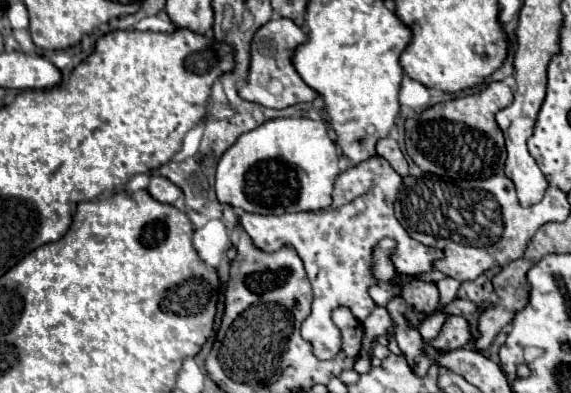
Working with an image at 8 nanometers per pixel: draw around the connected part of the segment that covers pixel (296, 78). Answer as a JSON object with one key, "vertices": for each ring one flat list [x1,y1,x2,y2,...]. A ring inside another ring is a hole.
{"vertices":[[276,17,276,19,270,19,266,25,262,25,252,39,248,77,246,77,246,85,238,89,238,95,246,101,260,103,270,109,286,109,296,103,314,101,318,93,302,81,302,77,296,73,290,61,294,49,304,41,306,41,306,33,286,17],[270,83,276,83,276,85,270,85]]}

